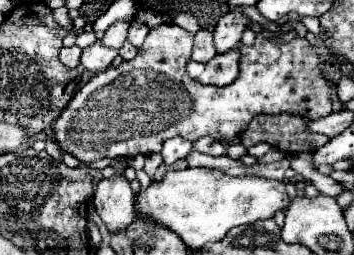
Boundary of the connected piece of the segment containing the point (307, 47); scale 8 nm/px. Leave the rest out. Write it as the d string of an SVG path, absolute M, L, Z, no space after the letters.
M155 26L133 60L121 62L117 68L95 74L85 82L53 124L53 140L59 148L81 162L101 158L133 158L137 154L161 152L167 138L181 136L189 142L201 136L225 140L239 136L257 114L305 114L311 120L329 116L331 86L319 76L321 64L315 48L305 38L293 38L287 44L275 44L257 34L253 46L239 44L243 60L239 78L229 86L203 86L189 78L185 66L189 62L189 32L173 26Z

